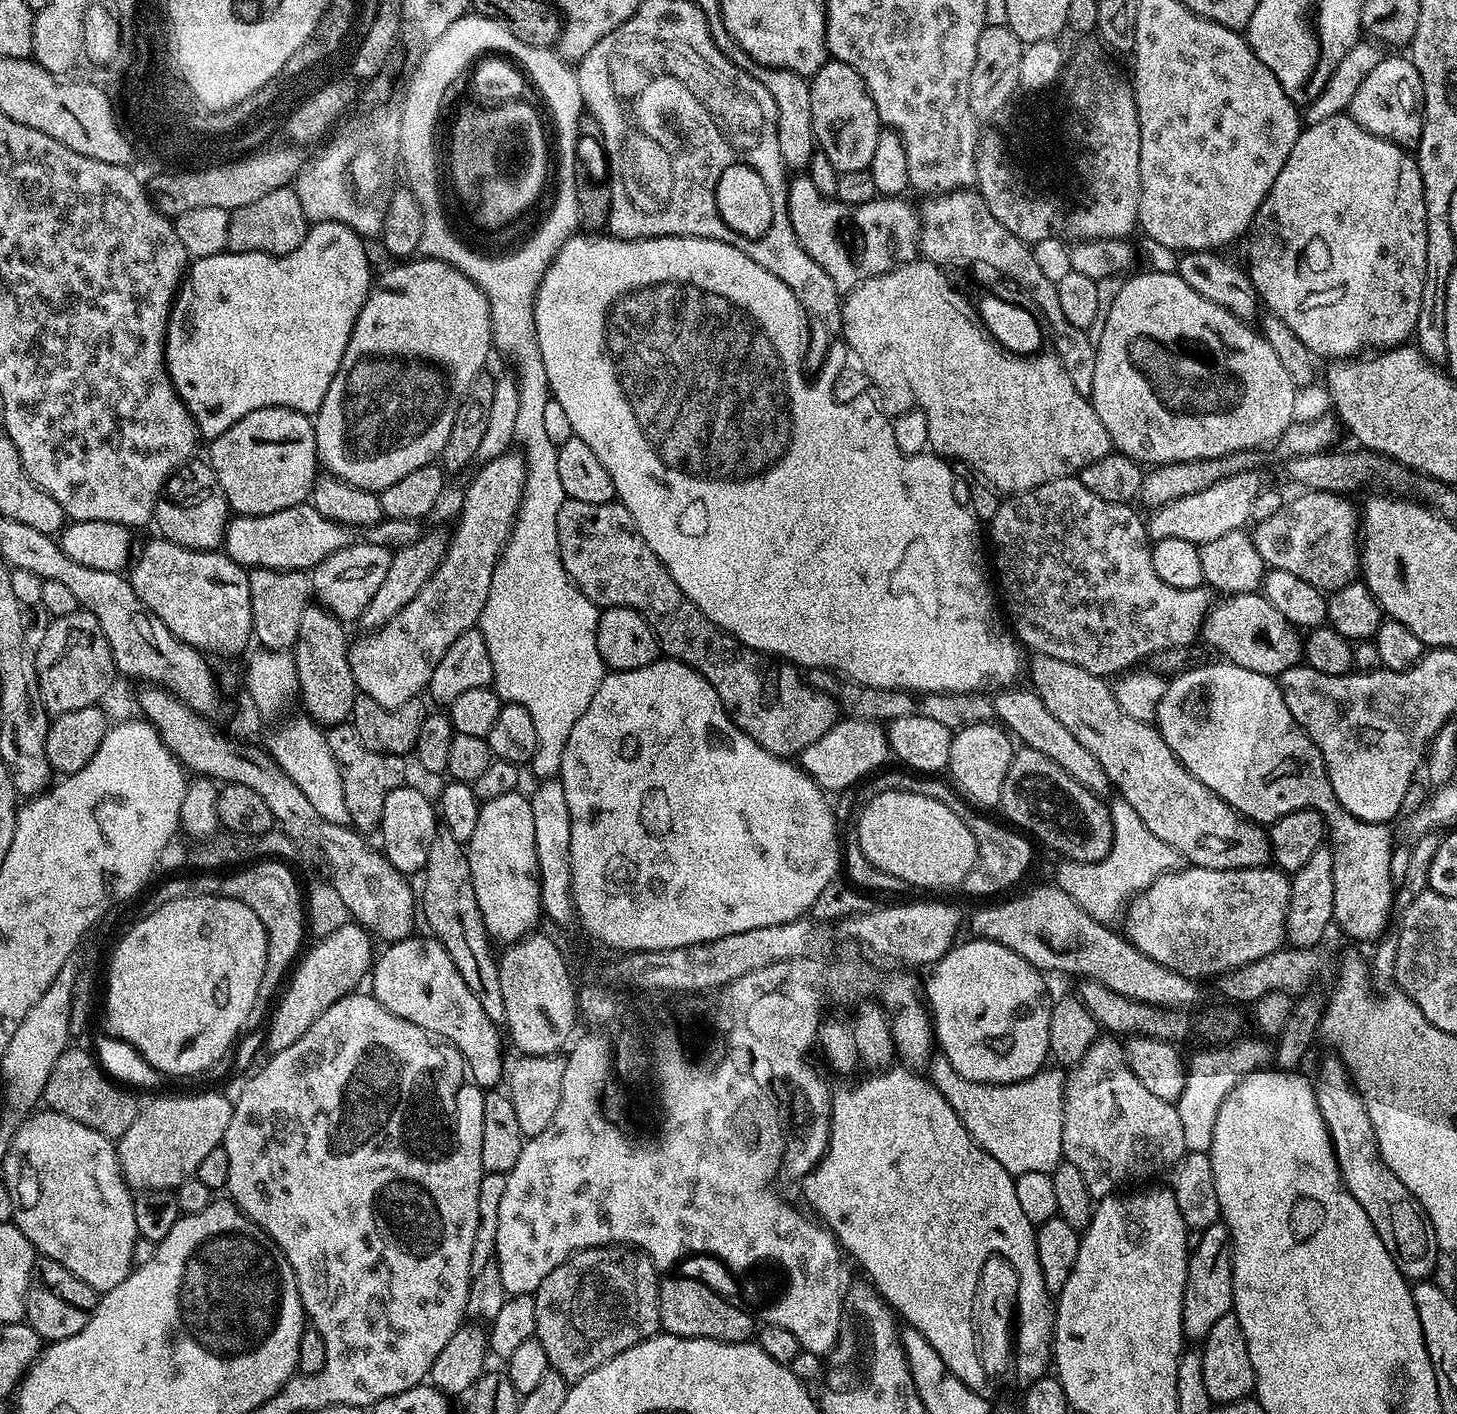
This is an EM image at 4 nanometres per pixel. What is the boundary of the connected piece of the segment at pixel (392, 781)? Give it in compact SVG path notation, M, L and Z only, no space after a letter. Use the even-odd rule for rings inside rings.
M348 722L331 725L326 735L334 754L334 762L342 774L342 794L346 794L346 810L350 810L351 827L361 834L375 833L382 822L386 798L395 788L405 783L405 757L370 750L370 746L366 746L366 742L358 738Z

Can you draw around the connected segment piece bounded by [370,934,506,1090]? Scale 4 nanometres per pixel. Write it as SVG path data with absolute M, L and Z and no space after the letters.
M413 934L407 940L398 940L387 945L388 948L384 953L379 953L374 967L370 972L370 984L372 980L371 995L375 996L390 1014L402 1018L406 1022L414 1022L423 1032L447 1042L451 1047L464 1055L468 1065L468 1070L472 1074L472 1081L479 1088L492 1090L497 1087L496 1084L505 1079L506 1076L506 1059L504 1060L504 1048L500 1045L501 1029L490 1018L486 1018L486 1010L482 1010L478 998L470 994L470 986L462 982L462 974L454 966L450 954L434 938L427 935L419 936Z

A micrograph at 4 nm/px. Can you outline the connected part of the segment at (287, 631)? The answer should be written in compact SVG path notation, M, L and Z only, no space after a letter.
M253 568L248 572L250 582L250 610L252 611L252 635L263 647L288 650L298 638L298 621L302 619L302 610L310 606L313 599L312 582L309 573L304 570L284 571L281 568Z

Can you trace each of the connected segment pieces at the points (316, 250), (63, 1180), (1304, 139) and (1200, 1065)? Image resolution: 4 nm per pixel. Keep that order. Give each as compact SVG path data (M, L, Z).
M322 221L309 227L306 238L302 238L294 251L285 256L267 256L265 252L220 252L216 256L207 256L201 260L193 259L186 282L181 283L176 299L172 301L172 313L168 315L168 333L164 339L164 360L168 364L168 373L176 395L182 398L188 413L196 419L196 427L201 437L215 438L222 435L236 420L246 418L259 408L292 408L295 412L315 414L322 406L322 398L326 398L326 390L330 390L330 382L334 382L334 374L340 369L342 354L350 342L350 334L354 330L354 322L358 322L358 314L366 302L368 293L374 283L374 271L368 261L368 252L364 249L362 236L347 224L338 221Z
M51 1110L43 1111L37 1111L35 1114L29 1115L16 1133L13 1134L13 1142L9 1146L9 1152L2 1163L2 1169L4 1169L2 1183L10 1190L10 1198L14 1198L16 1203L11 1223L15 1224L18 1230L22 1230L22 1234L26 1234L26 1238L32 1243L32 1247L36 1249L40 1256L49 1256L54 1262L62 1262L62 1266L66 1266L66 1270L70 1270L70 1274L82 1278L82 1282L86 1282L86 1286L93 1288L97 1294L109 1292L114 1290L114 1286L118 1286L118 1282L122 1282L131 1274L134 1267L132 1262L134 1242L138 1239L134 1226L134 1206L132 1205L134 1196L128 1187L128 1183L124 1180L124 1175L120 1172L120 1157L117 1145L109 1137L98 1134L98 1130L90 1130L90 1126L82 1126L82 1122L74 1122L74 1118L66 1118L62 1114Z
M1341 114L1334 118L1326 118L1326 122L1308 124L1301 131L1298 142L1294 142L1294 150L1290 150L1290 158L1286 158L1286 166L1282 166L1282 170L1278 170L1278 178L1274 178L1274 186L1270 186L1270 194L1266 194L1262 206L1258 206L1258 210L1254 214L1252 224L1246 233L1247 240L1248 264L1246 263L1246 271L1248 277L1254 282L1254 290L1260 296L1263 307L1265 309L1268 308L1267 311L1271 315L1282 318L1282 322L1286 322L1286 326L1290 326L1290 330L1294 330L1294 334L1298 334L1298 338L1302 338L1304 345L1312 351L1313 357L1340 356L1336 358L1352 358L1360 354L1363 348L1387 350L1407 345L1413 339L1416 323L1418 322L1418 310L1422 306L1422 282L1426 282L1426 202L1424 201L1424 191L1422 190L1422 174L1416 164L1415 155L1409 154L1399 144L1391 144L1389 140L1383 140L1374 134L1370 134L1362 126L1358 126L1358 122L1354 122L1351 115Z
M1241 1038L1226 1048L1214 1048L1198 1053L1190 1060L1186 1088L1176 1105L1182 1121L1183 1142L1189 1152L1208 1152L1212 1147L1214 1122L1222 1102L1234 1086L1250 1073L1269 1067L1276 1057L1276 1044L1268 1038Z

